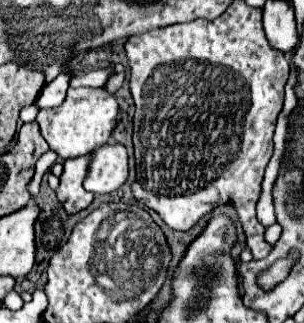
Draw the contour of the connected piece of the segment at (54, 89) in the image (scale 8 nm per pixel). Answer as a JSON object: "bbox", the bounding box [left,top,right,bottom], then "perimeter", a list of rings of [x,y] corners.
{"bbox":[36,74,72,108],"perimeter":[[[60,74],[54,78],[54,82],[46,84],[36,100],[36,106],[38,108],[56,108],[64,102],[64,96],[66,96],[66,90],[68,90],[68,84],[72,80],[72,74]]]}

